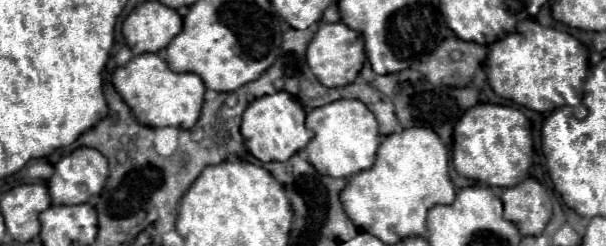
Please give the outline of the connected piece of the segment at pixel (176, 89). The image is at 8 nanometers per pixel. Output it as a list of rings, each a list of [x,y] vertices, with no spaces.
[[[139,54],[125,66],[119,66],[113,72],[113,86],[127,102],[135,118],[145,126],[193,128],[205,94],[205,84],[197,74],[177,74],[169,70],[167,62],[159,54]]]

